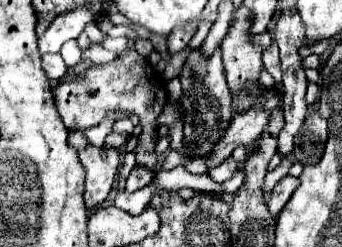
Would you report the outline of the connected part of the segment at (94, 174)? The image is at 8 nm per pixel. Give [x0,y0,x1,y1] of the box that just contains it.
[68,132,120,210]

